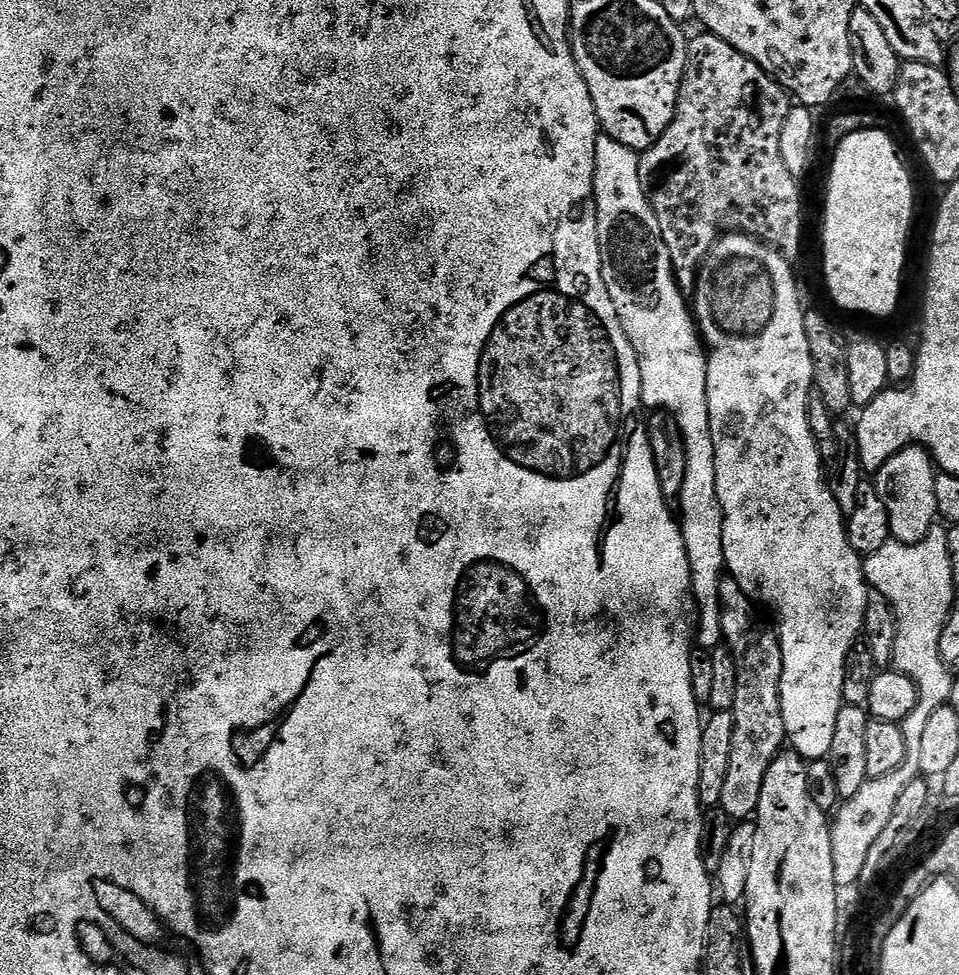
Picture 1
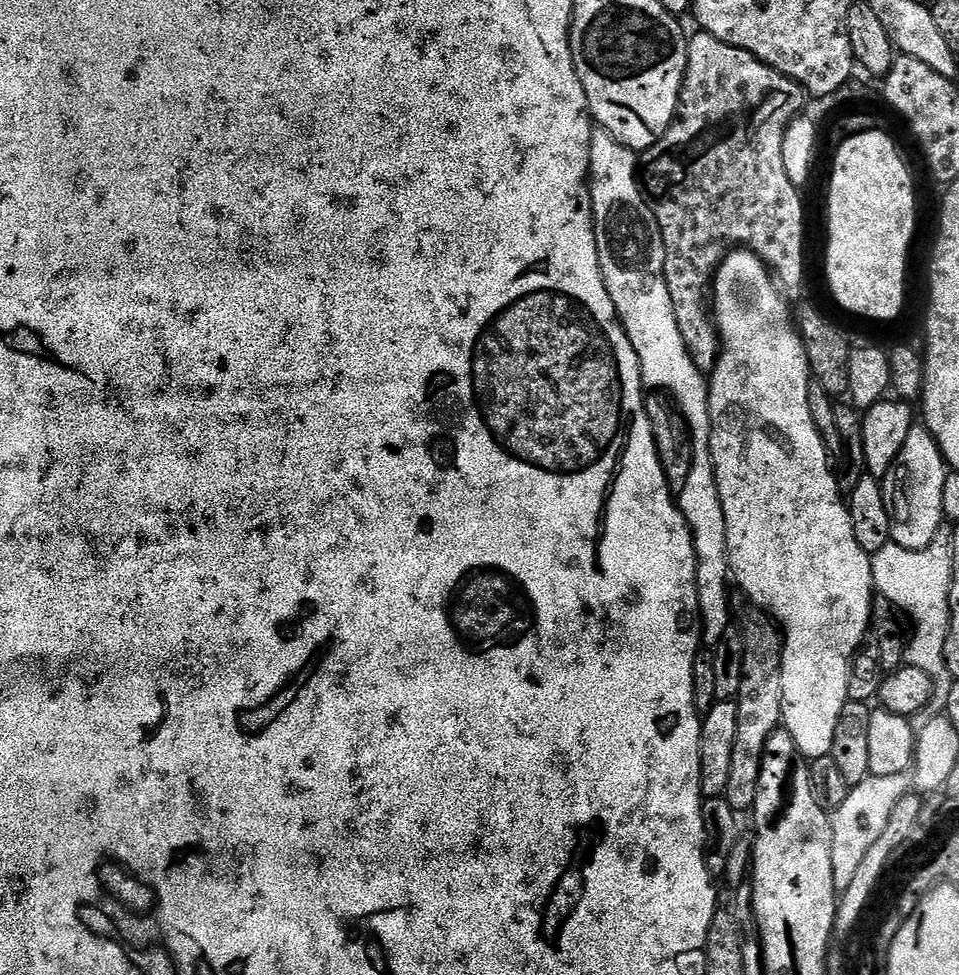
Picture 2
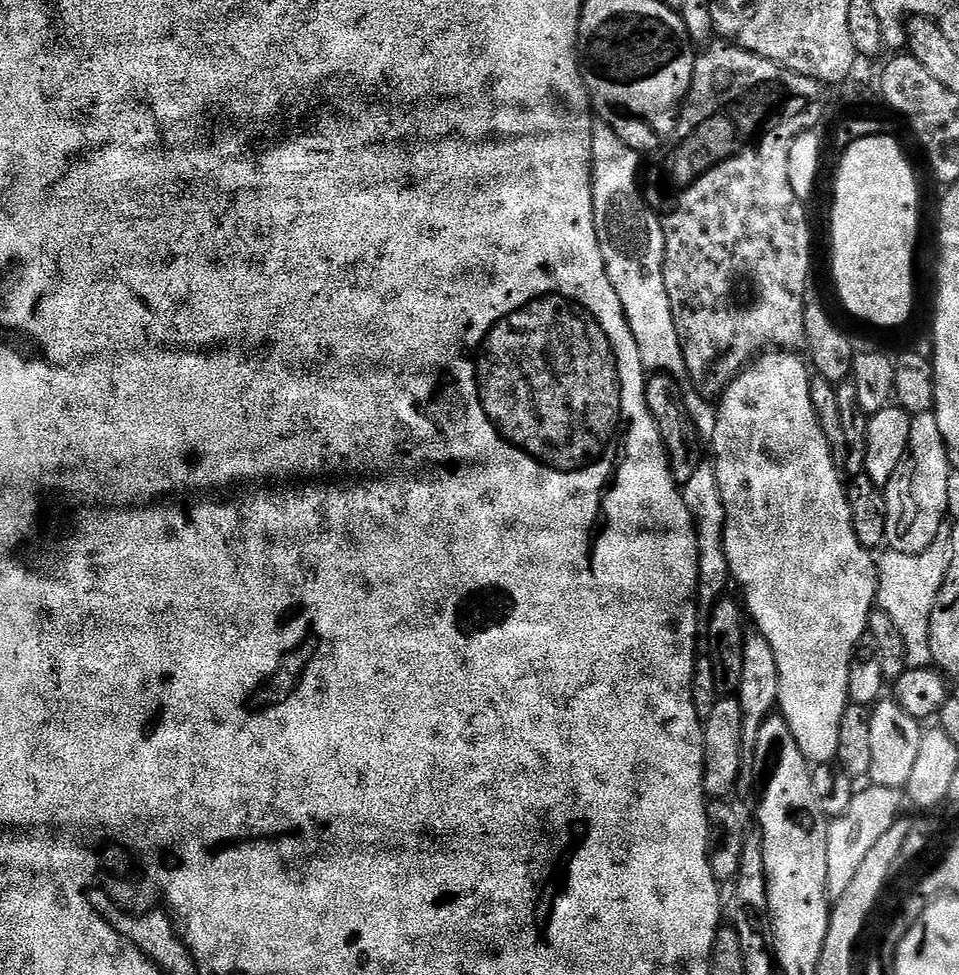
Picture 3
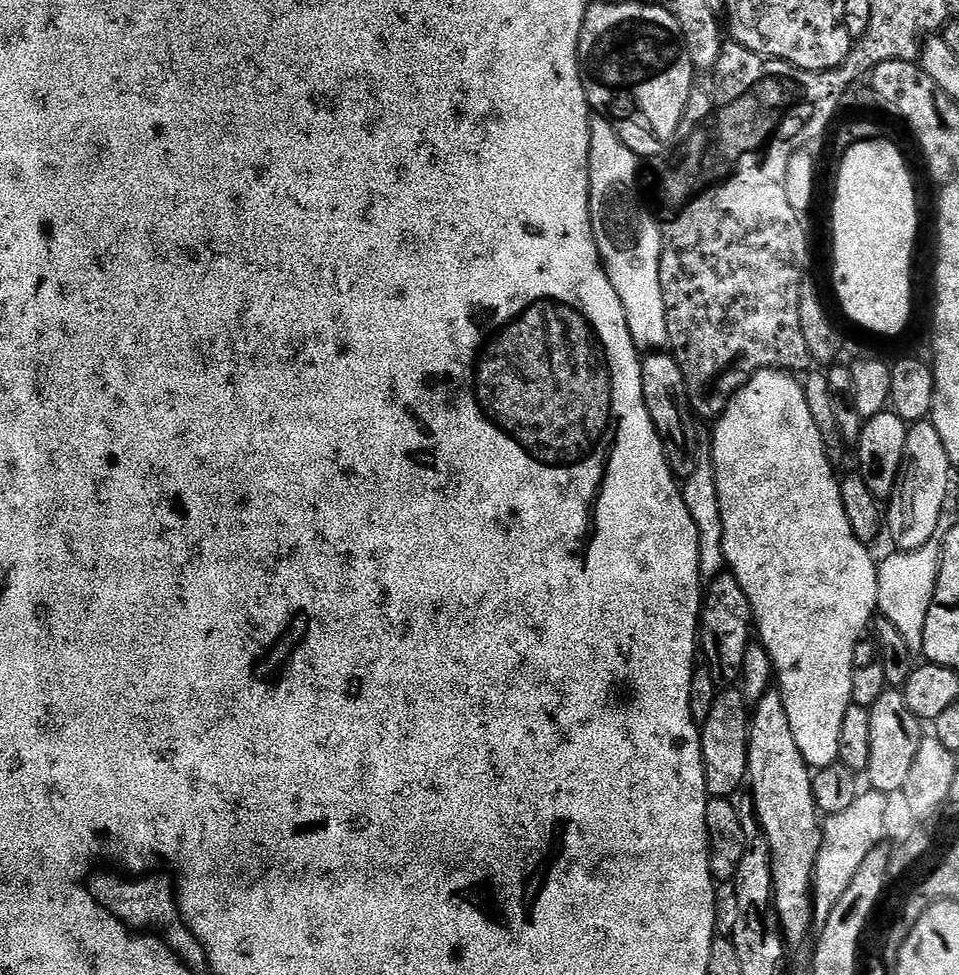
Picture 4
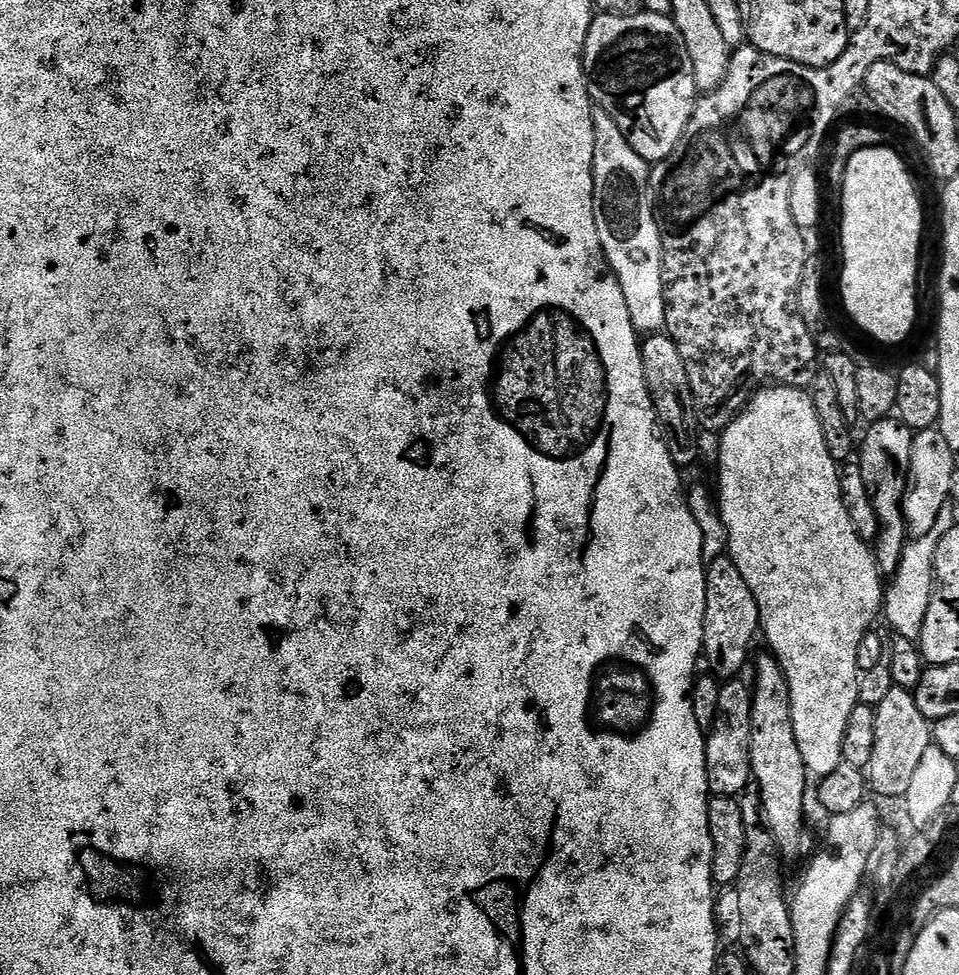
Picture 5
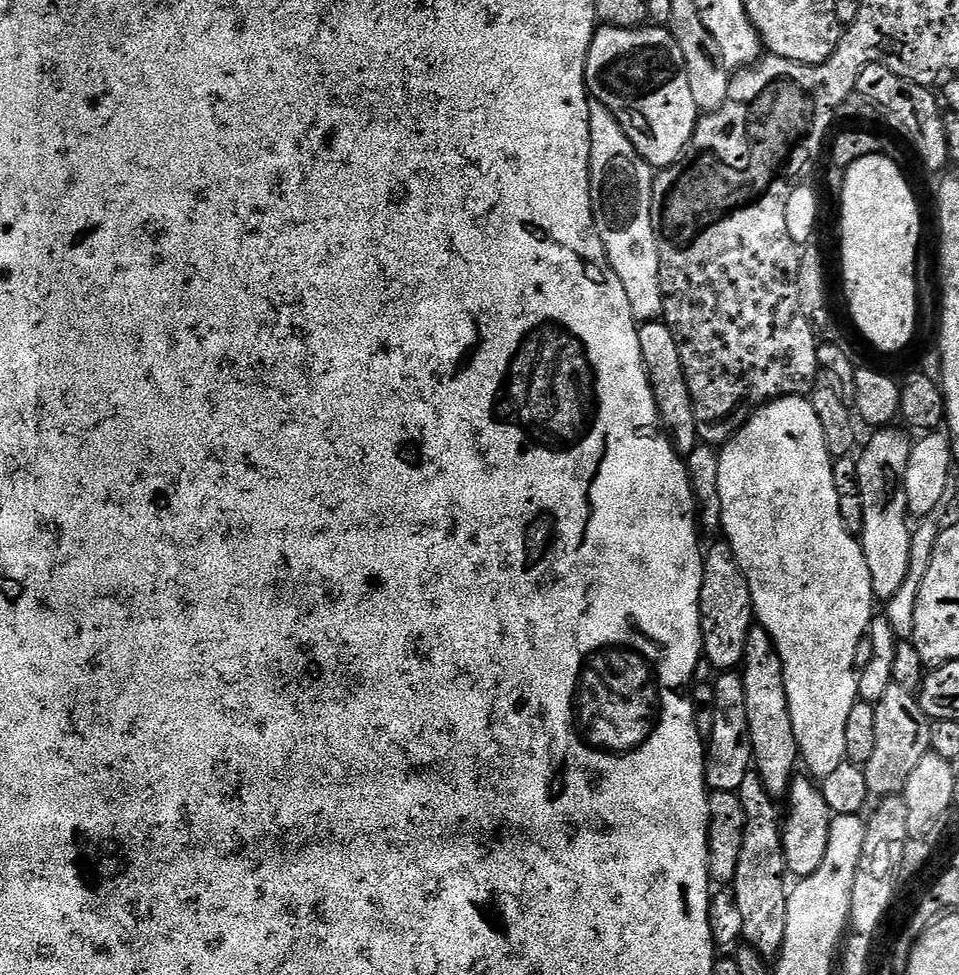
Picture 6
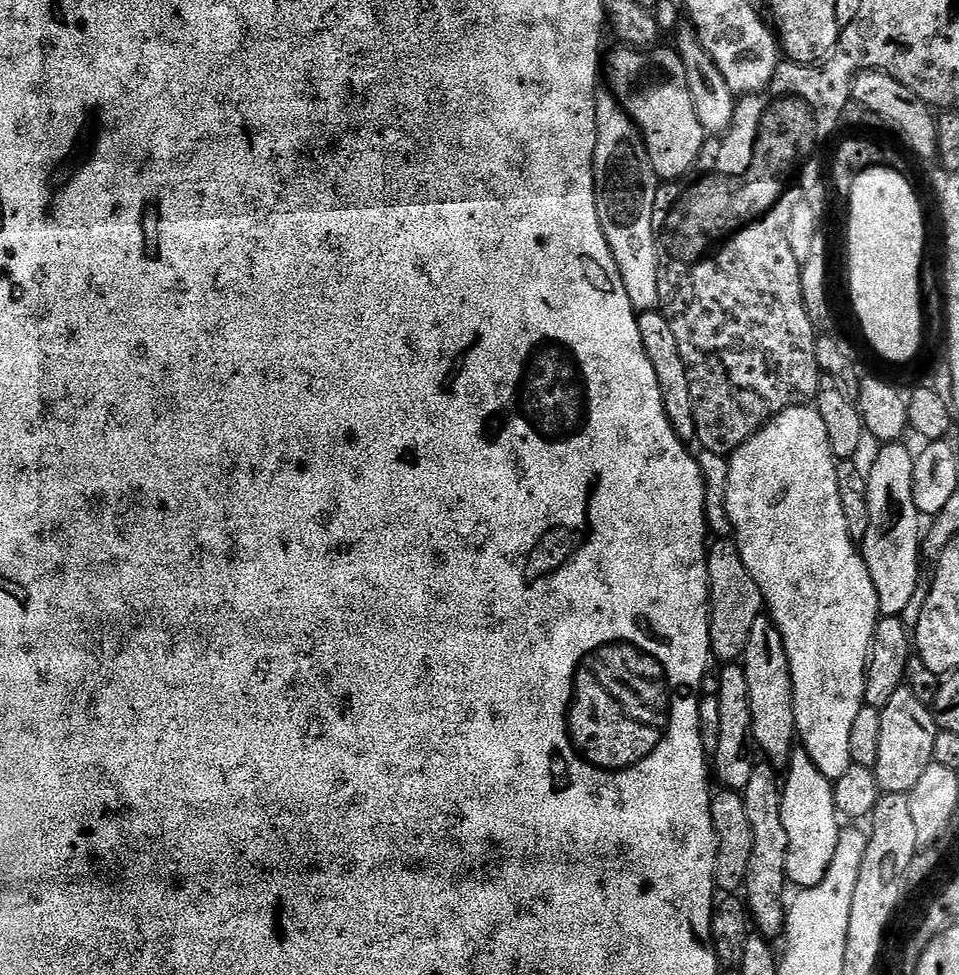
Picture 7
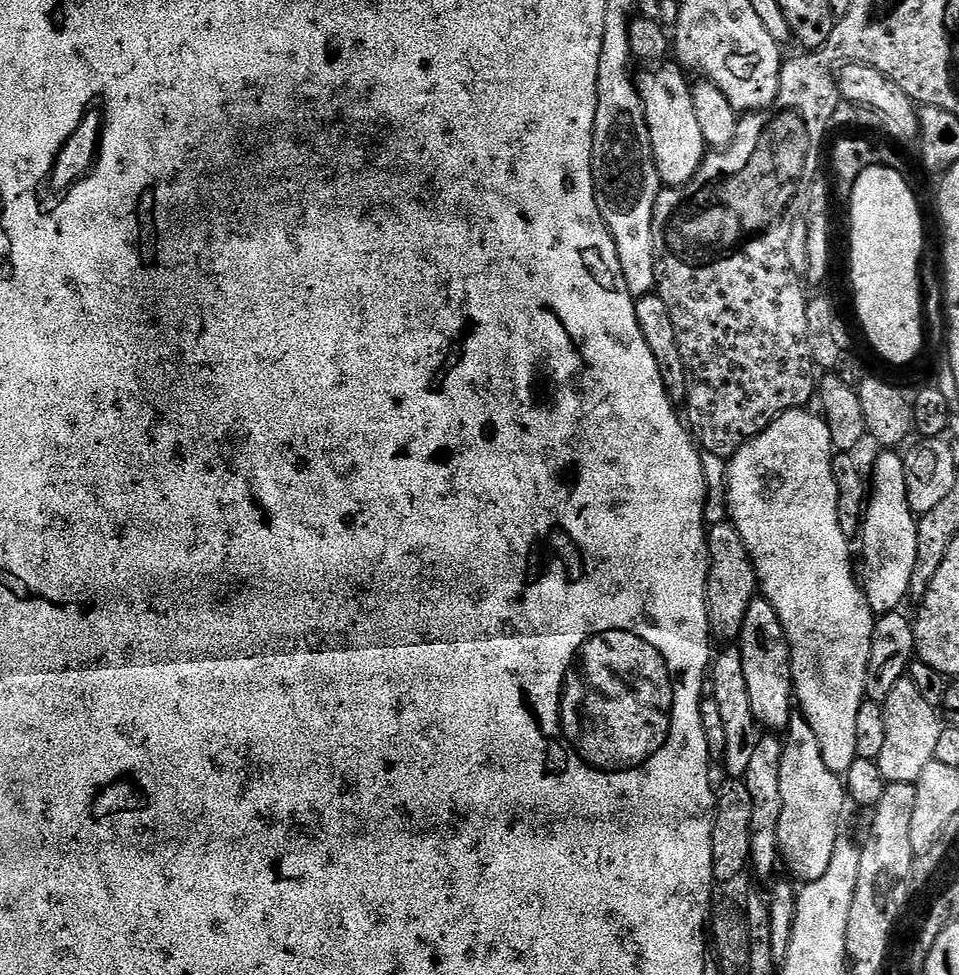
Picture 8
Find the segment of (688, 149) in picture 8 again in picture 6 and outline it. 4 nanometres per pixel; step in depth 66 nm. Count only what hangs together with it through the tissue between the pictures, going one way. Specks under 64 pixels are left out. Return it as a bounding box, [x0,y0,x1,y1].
[584,27,702,169]

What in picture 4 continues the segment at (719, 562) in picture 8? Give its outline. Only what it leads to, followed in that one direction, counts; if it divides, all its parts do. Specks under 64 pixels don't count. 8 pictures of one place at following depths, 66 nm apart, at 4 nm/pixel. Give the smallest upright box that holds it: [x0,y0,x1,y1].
[698,570,754,690]

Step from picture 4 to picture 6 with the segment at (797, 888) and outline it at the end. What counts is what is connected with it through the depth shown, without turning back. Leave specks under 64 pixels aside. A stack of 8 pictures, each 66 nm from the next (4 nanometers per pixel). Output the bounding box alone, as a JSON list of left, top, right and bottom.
[742,627,800,798]

